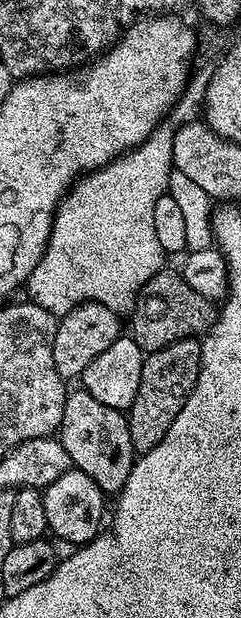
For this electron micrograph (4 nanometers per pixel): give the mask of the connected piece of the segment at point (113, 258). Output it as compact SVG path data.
M197 68L189 76L183 95L177 99L160 126L147 137L137 149L115 157L108 165L85 173L68 194L60 200L56 218L52 221L52 233L48 236L48 246L34 271L28 277L26 290L31 304L42 307L54 315L63 315L78 307L83 301L102 303L115 313L127 314L136 303L136 296L155 273L165 268L166 254L158 235L154 231L154 203L168 192L168 177L172 167L172 140L185 121L201 120L204 99L212 78L212 69Z

